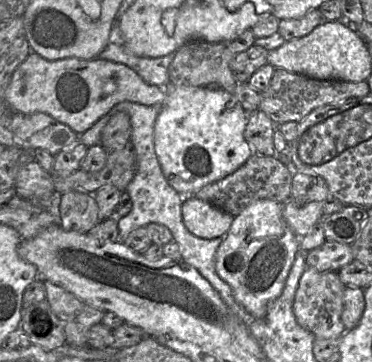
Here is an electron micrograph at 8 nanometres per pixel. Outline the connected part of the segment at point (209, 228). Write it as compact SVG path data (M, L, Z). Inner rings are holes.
M184 199L182 219L190 233L203 239L224 237L228 233L235 216L201 199Z

